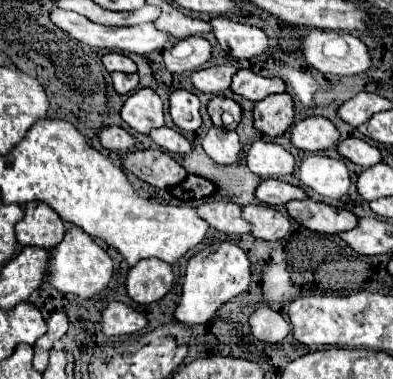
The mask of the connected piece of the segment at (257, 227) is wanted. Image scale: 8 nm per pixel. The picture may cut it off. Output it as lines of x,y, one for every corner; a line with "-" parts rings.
264,204
244,206
242,214
246,222
252,226
250,230
252,236
260,240
268,240
268,242
282,240
290,230
290,220
270,206
264,206

